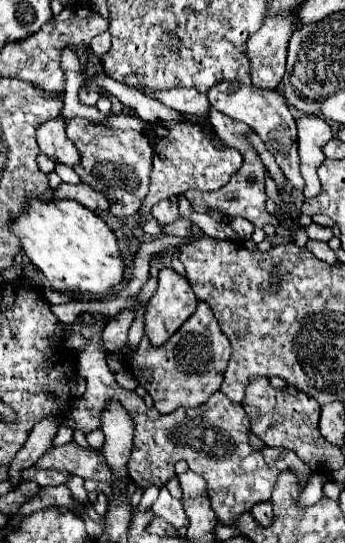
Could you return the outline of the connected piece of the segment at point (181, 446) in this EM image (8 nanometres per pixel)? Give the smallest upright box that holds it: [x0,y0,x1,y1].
[70,315,312,527]

